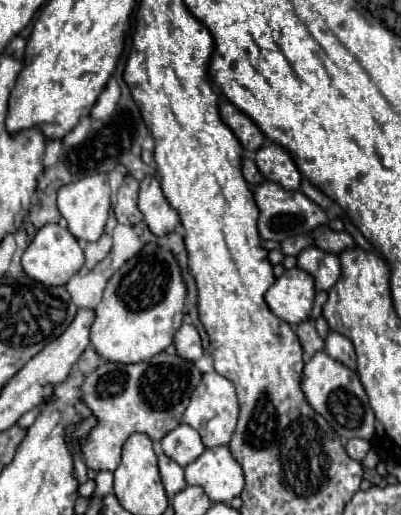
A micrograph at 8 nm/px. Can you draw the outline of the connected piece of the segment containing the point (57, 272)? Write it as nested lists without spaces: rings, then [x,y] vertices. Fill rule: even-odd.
[[[46,224],[46,226],[42,226],[36,232],[34,240],[30,242],[30,246],[22,254],[22,268],[24,268],[24,272],[30,278],[34,278],[38,282],[44,282],[48,286],[62,286],[62,284],[66,284],[68,278],[82,268],[82,264],[84,264],[84,252],[80,248],[78,240],[72,238],[70,230],[60,226],[60,224]]]

